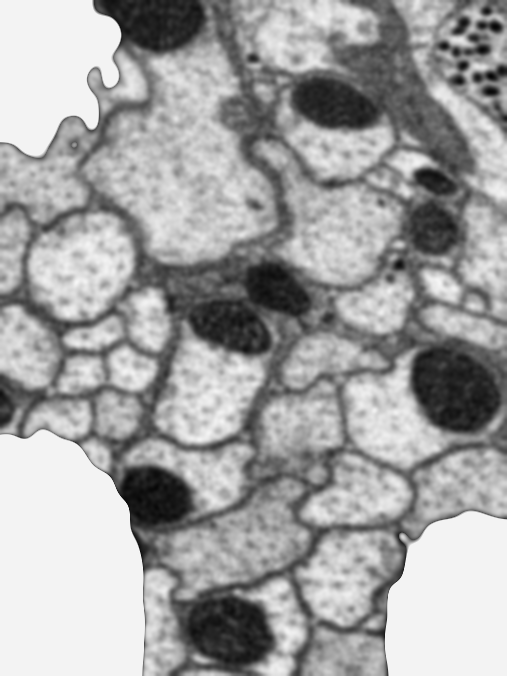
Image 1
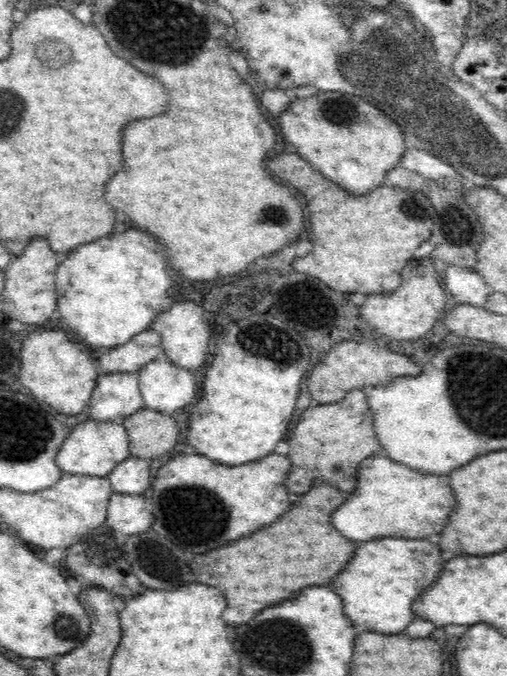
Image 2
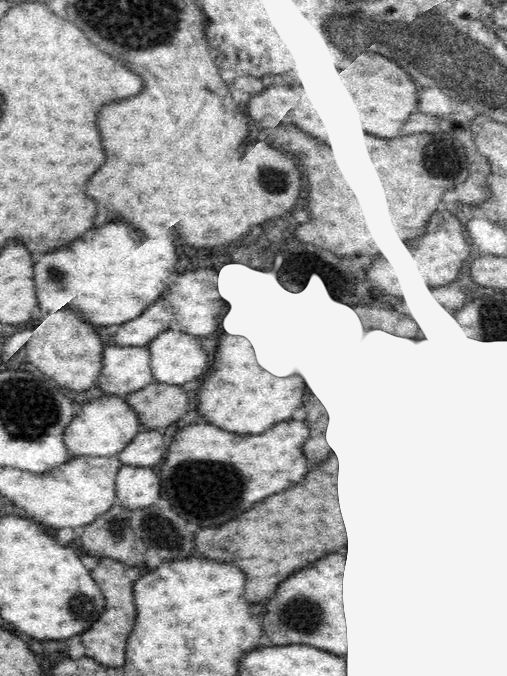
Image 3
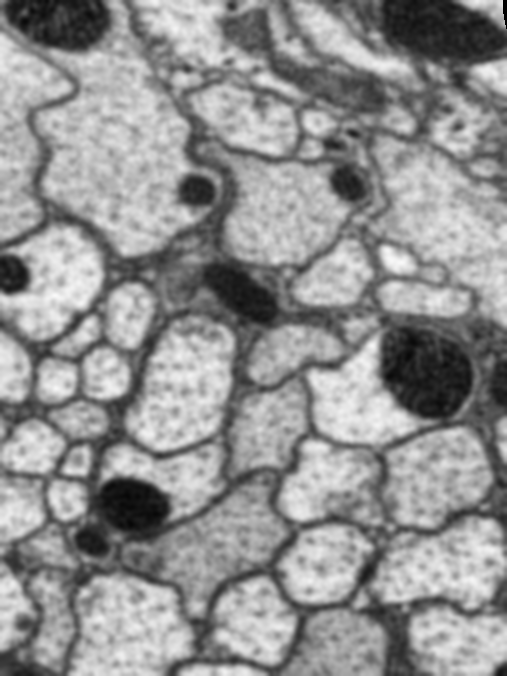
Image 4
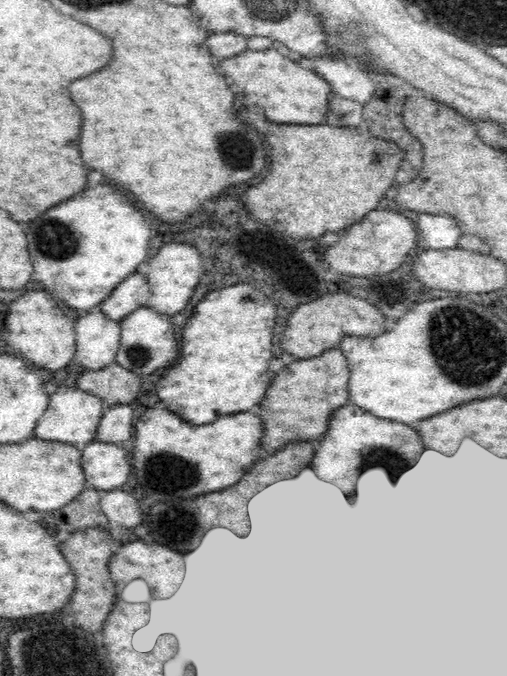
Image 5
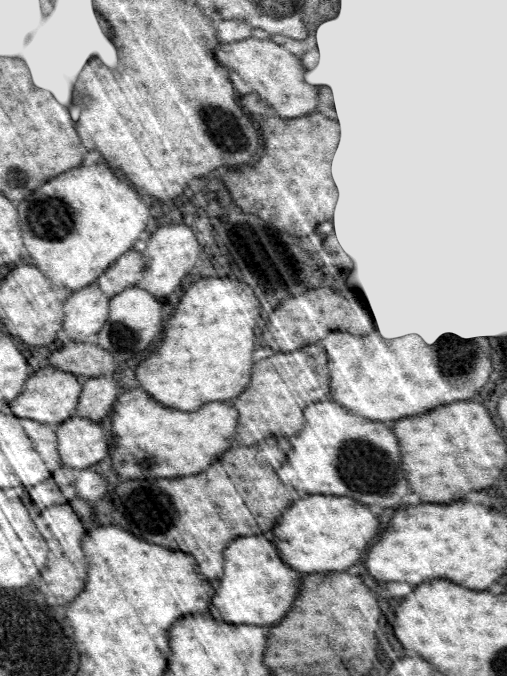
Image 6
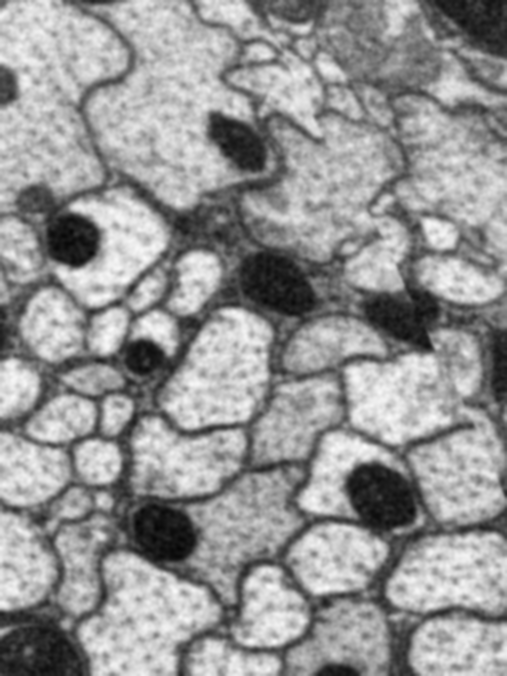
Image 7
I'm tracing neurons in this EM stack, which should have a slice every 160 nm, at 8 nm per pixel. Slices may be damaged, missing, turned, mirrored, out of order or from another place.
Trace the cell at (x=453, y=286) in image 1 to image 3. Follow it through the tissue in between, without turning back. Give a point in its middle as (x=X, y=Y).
(x=492, y=240)

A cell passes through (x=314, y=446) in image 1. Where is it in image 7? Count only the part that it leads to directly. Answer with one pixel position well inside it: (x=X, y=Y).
(x=323, y=401)

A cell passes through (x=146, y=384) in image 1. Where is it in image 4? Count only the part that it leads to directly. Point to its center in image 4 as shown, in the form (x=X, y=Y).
(x=107, y=376)

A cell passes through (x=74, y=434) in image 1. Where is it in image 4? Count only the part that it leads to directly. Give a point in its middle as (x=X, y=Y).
(x=35, y=448)

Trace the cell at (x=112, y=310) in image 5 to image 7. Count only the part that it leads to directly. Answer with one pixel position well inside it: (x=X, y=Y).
(x=153, y=287)

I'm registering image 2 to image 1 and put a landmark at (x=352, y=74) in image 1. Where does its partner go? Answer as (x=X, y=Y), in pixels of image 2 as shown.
(x=374, y=87)

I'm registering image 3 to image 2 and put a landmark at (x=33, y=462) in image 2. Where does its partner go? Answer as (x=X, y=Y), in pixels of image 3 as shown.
(x=48, y=448)

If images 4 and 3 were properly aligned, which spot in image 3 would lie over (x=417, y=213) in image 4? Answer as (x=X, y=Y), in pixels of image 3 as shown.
(x=506, y=186)

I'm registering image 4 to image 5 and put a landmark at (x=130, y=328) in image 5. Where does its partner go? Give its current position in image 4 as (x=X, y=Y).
(x=84, y=356)

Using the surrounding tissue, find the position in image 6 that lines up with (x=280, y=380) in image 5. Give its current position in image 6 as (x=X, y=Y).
(x=269, y=375)

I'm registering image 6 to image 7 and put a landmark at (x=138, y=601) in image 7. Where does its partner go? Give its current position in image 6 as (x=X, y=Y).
(x=115, y=574)

